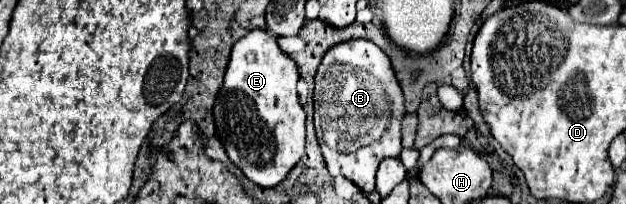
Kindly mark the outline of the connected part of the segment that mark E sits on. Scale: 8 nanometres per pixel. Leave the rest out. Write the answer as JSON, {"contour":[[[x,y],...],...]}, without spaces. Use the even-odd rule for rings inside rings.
{"contour":[[[253,29],[233,45],[223,87],[215,99],[215,125],[229,159],[245,173],[249,181],[261,187],[275,187],[281,183],[303,155],[305,111],[299,103],[297,79],[299,75],[295,61],[279,49],[277,37],[267,29]]]}

